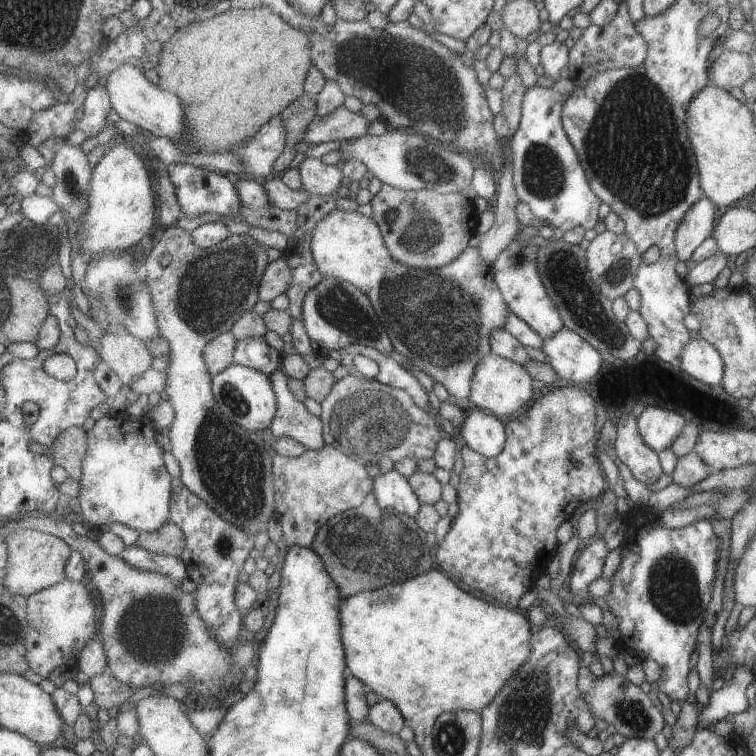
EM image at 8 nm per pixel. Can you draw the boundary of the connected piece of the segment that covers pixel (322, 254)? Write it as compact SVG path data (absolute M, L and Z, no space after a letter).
M335 209L331 211L325 218L322 218L318 222L318 226L314 232L314 238L312 240L312 251L314 259L317 261L319 270L324 276L336 276L345 281L352 282L355 286L358 286L374 304L377 314L382 318L383 326L386 326L387 332L390 334L391 340L394 342L395 352L405 355L405 359L409 360L412 364L415 364L419 369L423 370L427 375L430 375L434 381L440 382L444 388L457 398L457 401L461 401L463 398L470 396L470 386L472 382L472 374L477 366L479 360L485 357L490 352L489 338L491 332L495 329L502 328L505 325L506 318L509 316L509 308L505 304L505 300L502 298L502 294L498 289L496 282L494 281L494 275L489 270L489 265L482 261L481 255L478 254L476 248L467 247L459 258L456 258L451 264L445 265L441 269L429 270L418 269L412 267L393 258L390 250L387 248L383 233L378 222L375 222L373 217L367 217L358 211L345 211L341 209Z

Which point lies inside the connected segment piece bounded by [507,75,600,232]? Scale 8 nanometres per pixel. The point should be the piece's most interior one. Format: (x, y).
(547, 175)

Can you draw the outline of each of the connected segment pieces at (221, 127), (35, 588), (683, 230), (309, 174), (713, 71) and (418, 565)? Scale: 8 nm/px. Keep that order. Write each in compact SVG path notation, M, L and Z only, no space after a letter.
M271 7L256 8L253 10L235 9L221 13L217 17L191 23L188 27L179 29L174 34L172 40L163 47L161 62L156 70L159 74L158 85L164 91L171 91L178 94L183 104L185 104L186 124L190 127L190 148L187 141L173 142L173 138L169 140L175 147L186 154L190 152L201 152L202 154L222 153L224 151L233 151L242 144L248 143L261 130L263 125L266 125L274 116L281 115L290 104L293 104L295 100L301 98L303 93L306 92L306 78L310 72L311 65L313 65L310 53L311 49L310 35L304 30L291 26L291 23L288 23L281 15L278 15Z
M19 529L8 534L5 540L9 554L3 585L13 594L29 598L66 579L66 566L73 550L61 537L42 530Z
M701 196L680 218L673 237L678 260L689 263L689 255L704 238L712 234L716 222L715 208L709 198Z
M306 157L297 168L304 189L311 195L337 196L347 183L339 168L335 168L335 165L324 164L320 159Z
M719 50L716 51L710 66L710 84L728 91L729 88L737 86L738 88L753 74L753 67L748 53L737 51Z
M373 492L365 496L361 506L326 522L310 547L319 553L326 570L338 582L342 598L405 582L435 568L431 544L417 519L395 509L382 510Z

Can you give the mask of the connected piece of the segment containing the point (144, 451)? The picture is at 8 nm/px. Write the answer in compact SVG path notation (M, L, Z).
M123 410L105 415L102 419L99 419L97 422L95 422L93 428L88 431L87 434L89 442L85 456L85 462L83 463L82 468L83 476L79 482L80 486L77 498L79 499L81 508L77 517L82 522L89 524L89 526L98 526L102 527L103 529L106 529L111 522L124 524L127 527L137 530L138 532L153 532L154 530L163 528L170 521L170 508L172 505L174 477L170 473L170 470L166 464L166 452L163 451L163 448L161 448L161 446L159 446L159 442L157 442L157 428L154 426L153 420L151 420L147 414L137 419L135 417L131 417L127 411Z

